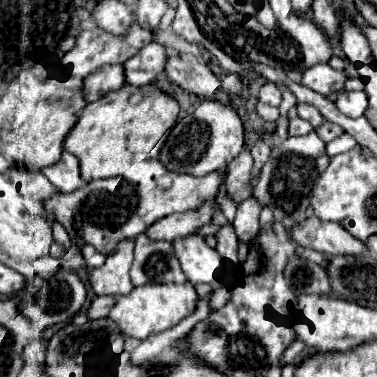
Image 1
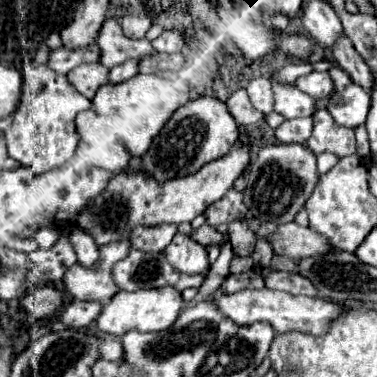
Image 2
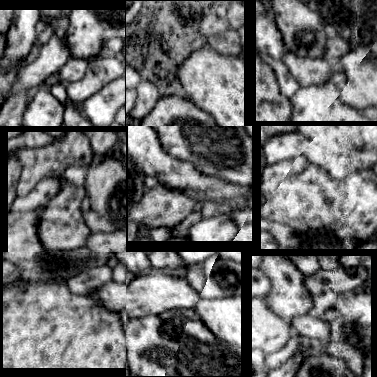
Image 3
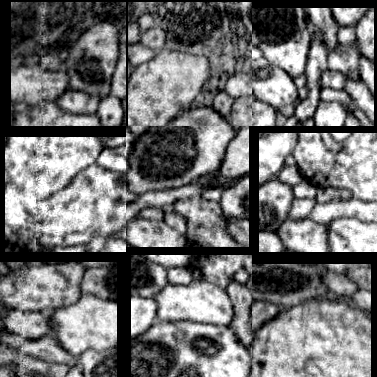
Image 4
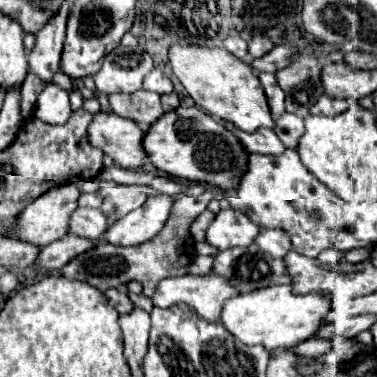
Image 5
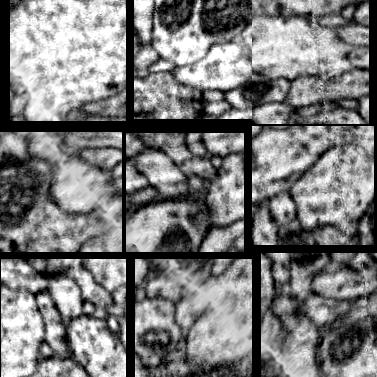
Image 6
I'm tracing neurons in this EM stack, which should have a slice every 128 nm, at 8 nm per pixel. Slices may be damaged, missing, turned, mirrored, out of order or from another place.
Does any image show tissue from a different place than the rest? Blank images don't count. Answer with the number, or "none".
none

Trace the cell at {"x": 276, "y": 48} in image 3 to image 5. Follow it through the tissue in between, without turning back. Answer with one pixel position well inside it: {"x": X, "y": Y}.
{"x": 275, "y": 97}

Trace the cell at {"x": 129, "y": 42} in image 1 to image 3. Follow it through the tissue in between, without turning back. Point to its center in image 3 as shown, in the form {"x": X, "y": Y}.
{"x": 337, "y": 47}

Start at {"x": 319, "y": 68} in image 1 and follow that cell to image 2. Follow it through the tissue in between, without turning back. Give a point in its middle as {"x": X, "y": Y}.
{"x": 319, "y": 86}

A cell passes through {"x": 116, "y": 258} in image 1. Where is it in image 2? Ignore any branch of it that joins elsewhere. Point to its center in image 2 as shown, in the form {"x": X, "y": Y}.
{"x": 93, "y": 283}

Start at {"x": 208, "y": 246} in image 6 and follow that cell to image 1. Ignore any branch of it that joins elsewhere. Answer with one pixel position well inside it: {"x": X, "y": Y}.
{"x": 65, "y": 175}

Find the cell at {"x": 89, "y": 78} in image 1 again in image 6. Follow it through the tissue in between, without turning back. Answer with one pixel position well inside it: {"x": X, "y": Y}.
{"x": 327, "y": 240}

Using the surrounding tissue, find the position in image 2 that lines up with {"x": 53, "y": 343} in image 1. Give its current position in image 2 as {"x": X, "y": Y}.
{"x": 50, "y": 347}

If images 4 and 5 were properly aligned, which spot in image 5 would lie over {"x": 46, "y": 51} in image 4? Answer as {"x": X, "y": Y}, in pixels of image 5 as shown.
{"x": 348, "y": 53}

